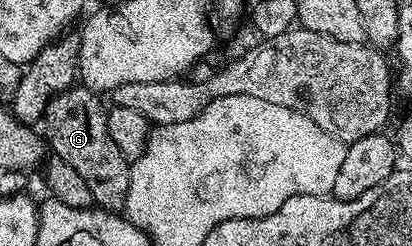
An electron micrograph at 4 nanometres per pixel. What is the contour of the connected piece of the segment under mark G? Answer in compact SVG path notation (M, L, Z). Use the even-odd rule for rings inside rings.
M81 83L75 84L51 99L40 125L49 152L64 159L64 163L69 163L84 178L88 191L92 191L94 205L102 211L118 211L128 199L130 162L120 155L120 147L116 147L116 143L112 143L112 135L108 135L108 109L102 106L98 97L101 96L95 90L87 89Z

